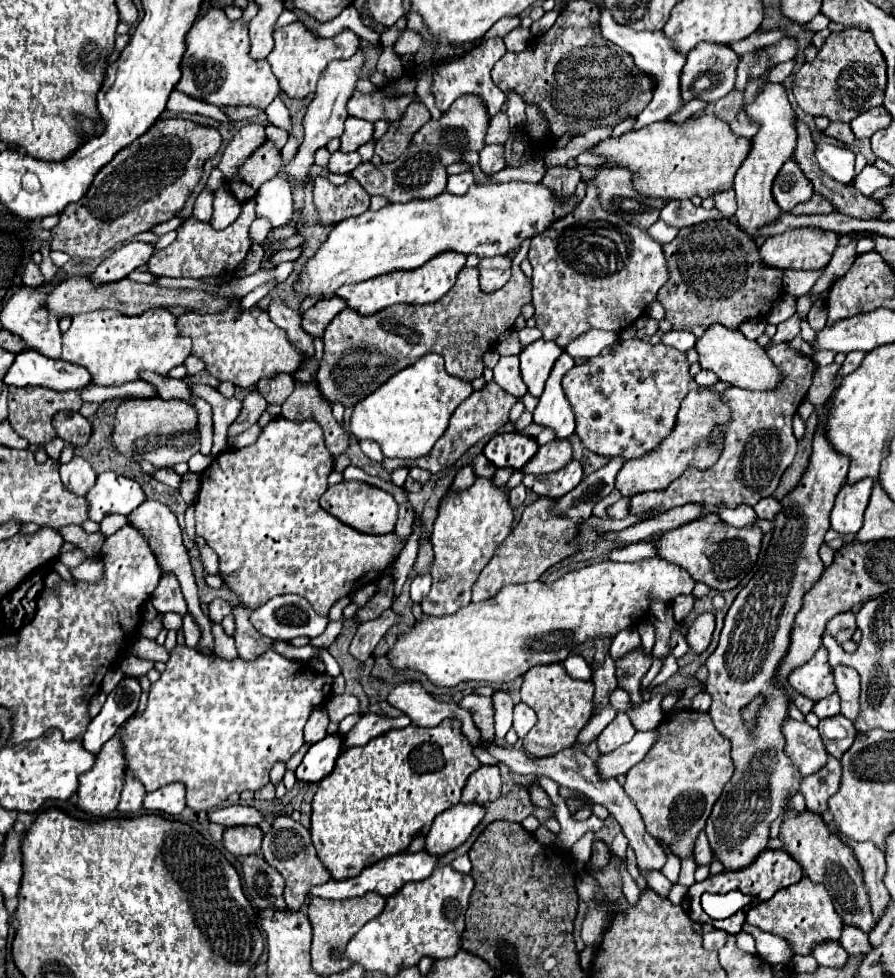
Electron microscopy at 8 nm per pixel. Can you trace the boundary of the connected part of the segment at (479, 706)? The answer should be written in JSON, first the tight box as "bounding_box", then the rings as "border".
{"bounding_box":[458,694,494,740],"border":[[[468,694],[458,702],[460,708],[466,708],[472,714],[472,720],[482,730],[486,740],[494,740],[494,710],[492,700],[480,694]]]}

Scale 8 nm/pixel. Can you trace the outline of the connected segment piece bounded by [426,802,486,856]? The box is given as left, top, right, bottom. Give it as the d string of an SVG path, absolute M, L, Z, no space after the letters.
M464 802L440 812L440 816L436 816L426 836L426 850L438 856L454 850L456 846L466 842L470 832L484 818L484 812L486 808L480 808L480 804Z

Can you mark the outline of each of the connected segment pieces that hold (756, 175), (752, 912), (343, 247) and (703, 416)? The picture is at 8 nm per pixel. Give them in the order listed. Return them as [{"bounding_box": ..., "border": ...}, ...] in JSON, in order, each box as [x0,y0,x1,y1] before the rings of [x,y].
[{"bounding_box":[734,68,798,236],"border":[[[766,68],[766,72],[762,72],[758,78],[750,78],[744,88],[744,110],[750,122],[760,126],[758,132],[752,136],[750,154],[740,166],[740,170],[736,172],[736,180],[734,180],[734,190],[736,190],[736,200],[738,200],[736,220],[738,220],[738,226],[748,236],[756,236],[758,228],[774,222],[782,214],[782,210],[778,208],[772,196],[772,182],[778,170],[784,166],[784,162],[792,158],[794,148],[798,144],[798,134],[796,134],[798,116],[788,100],[786,86],[780,82],[768,82],[766,80],[768,72],[770,68]]]},{"bounding_box":[746,876,842,954],"border":[[[808,876],[776,892],[768,902],[760,902],[756,908],[750,908],[746,914],[746,922],[764,932],[790,940],[796,954],[810,954],[814,944],[824,940],[838,940],[842,930],[842,920],[832,908],[832,900],[826,888],[822,884],[812,884]]]},{"bounding_box":[294,182,574,298],"border":[[[528,182],[472,184],[462,196],[442,192],[432,200],[386,204],[376,212],[366,210],[360,216],[334,224],[316,254],[304,264],[294,292],[304,298],[332,298],[344,284],[370,280],[392,270],[414,270],[446,250],[476,254],[478,258],[508,254],[518,248],[524,238],[544,232],[554,220],[574,208],[574,196],[560,202],[552,198],[546,186]]]},{"bounding_box":[616,388,730,496],"border":[[[692,388],[688,392],[688,396],[682,400],[682,410],[678,412],[674,430],[670,432],[670,436],[664,438],[660,448],[654,448],[654,452],[648,452],[648,456],[624,462],[622,470],[616,476],[616,488],[622,492],[622,496],[634,496],[634,494],[648,492],[648,490],[664,490],[672,480],[676,480],[690,466],[704,470],[716,462],[720,448],[714,450],[708,444],[708,436],[710,436],[714,424],[728,422],[730,410],[720,400],[720,394],[716,394],[716,396],[714,394],[716,392],[710,392],[710,390],[698,392],[696,388]]]}]

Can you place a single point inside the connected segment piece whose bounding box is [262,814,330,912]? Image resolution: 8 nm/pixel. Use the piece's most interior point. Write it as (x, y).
(288, 847)

